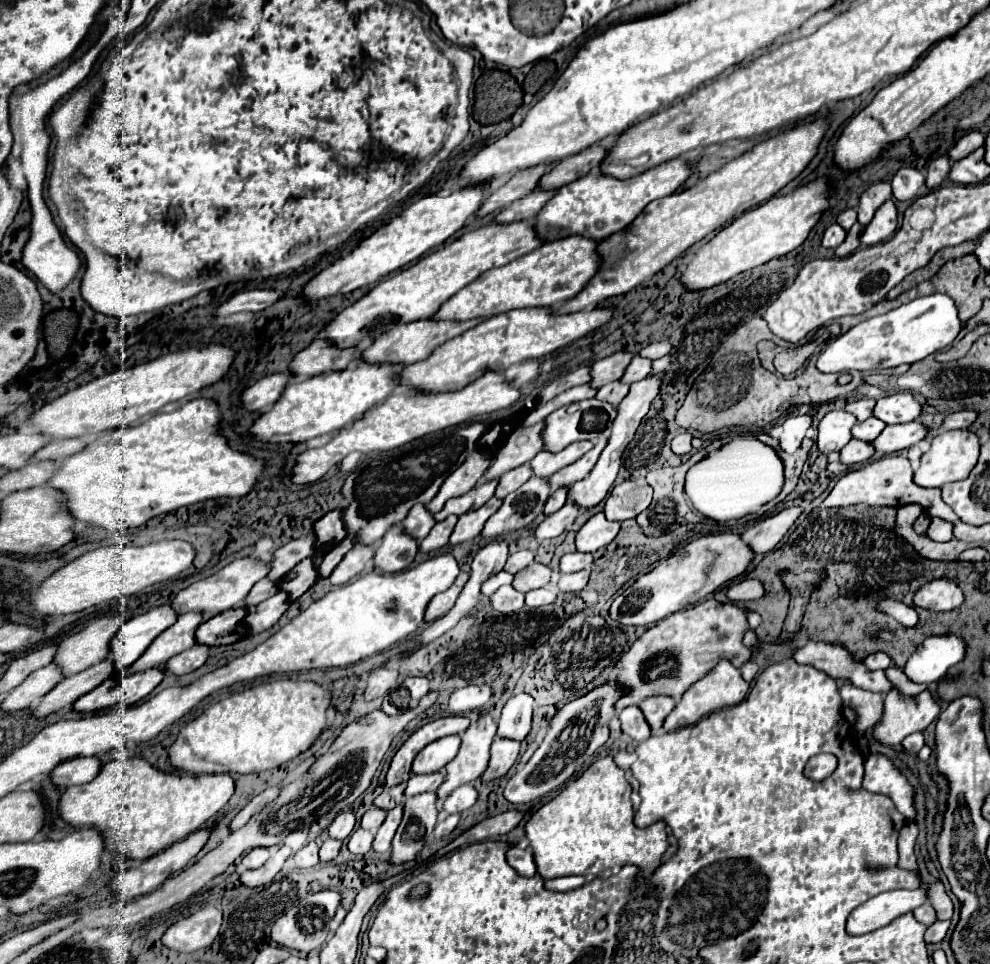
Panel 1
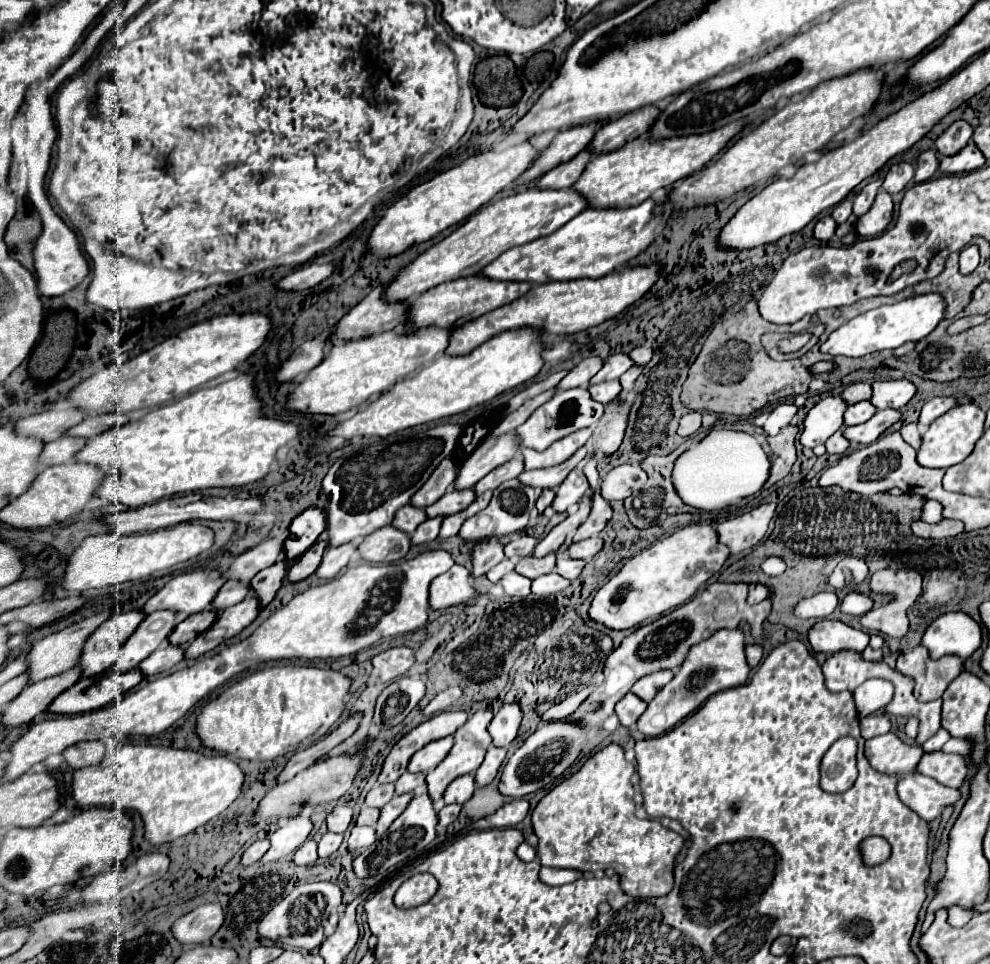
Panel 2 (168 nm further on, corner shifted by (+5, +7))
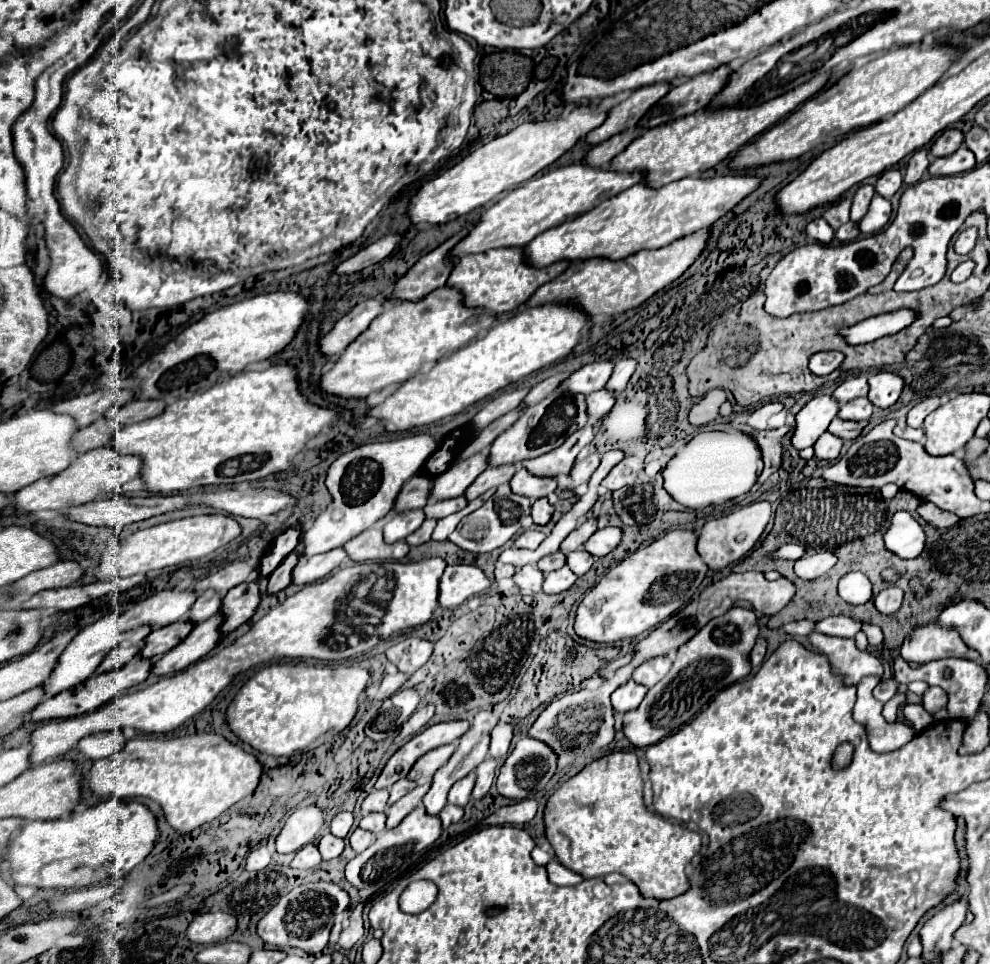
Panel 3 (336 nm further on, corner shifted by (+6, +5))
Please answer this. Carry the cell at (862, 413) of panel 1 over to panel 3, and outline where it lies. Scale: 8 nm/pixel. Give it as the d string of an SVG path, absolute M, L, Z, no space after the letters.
M860 375L860 377L852 377L852 379L846 379L840 387L836 387L834 391L834 399L844 405L846 401L852 401L856 397L866 397L868 395L868 381L866 381L866 375Z

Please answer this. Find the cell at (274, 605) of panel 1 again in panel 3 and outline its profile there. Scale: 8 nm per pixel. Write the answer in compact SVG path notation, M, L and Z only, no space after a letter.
M218 613L208 621L198 623L180 645L170 649L170 653L162 655L162 659L156 659L152 675L178 673L188 665L196 663L198 659L206 657L222 639L222 631L220 631L222 621L224 621L224 615Z

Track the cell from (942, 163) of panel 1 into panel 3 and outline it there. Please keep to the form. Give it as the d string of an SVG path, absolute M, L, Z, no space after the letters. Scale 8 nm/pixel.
M920 149L916 151L912 157L910 157L910 163L908 163L908 169L906 169L906 175L904 175L904 183L908 185L914 185L918 183L924 173L928 171L928 165L930 165L930 155L926 149Z

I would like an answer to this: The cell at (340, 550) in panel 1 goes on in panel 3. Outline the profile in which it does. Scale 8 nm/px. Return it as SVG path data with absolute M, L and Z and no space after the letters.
M296 549L296 551L292 551L292 553L276 567L276 571L268 577L266 593L278 593L278 591L286 589L286 587L292 583L292 571L294 571L294 567L298 565L300 555L302 555L302 551Z

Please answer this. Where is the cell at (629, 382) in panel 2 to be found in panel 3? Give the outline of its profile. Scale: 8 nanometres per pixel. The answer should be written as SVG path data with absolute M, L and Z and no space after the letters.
M590 517L584 525L580 525L580 527L576 527L564 541L562 541L562 545L560 545L560 549L562 551L574 551L574 549L578 549L578 547L582 547L586 541L588 541L588 537L596 531L598 527L596 527L596 519L594 517Z

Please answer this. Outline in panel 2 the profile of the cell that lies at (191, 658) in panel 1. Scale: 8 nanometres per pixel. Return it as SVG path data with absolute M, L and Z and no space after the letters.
M161 645L159 649L155 649L147 659L143 659L143 663L139 665L141 673L145 677L153 677L159 673L169 671L171 667L175 667L179 661L183 659L183 647L175 647L175 645Z

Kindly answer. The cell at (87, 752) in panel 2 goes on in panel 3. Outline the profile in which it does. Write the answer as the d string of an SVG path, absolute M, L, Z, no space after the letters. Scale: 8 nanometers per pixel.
M116 729L116 731L84 737L78 743L78 751L90 761L98 761L98 759L106 759L106 757L114 755L116 751L120 751L124 747L124 743L126 741L122 737L122 731Z

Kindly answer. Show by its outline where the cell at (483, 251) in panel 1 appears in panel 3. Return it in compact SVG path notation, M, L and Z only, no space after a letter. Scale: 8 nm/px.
M580 163L548 171L542 177L522 183L520 187L510 191L504 199L486 209L480 215L478 223L472 227L472 231L450 249L448 259L456 263L462 255L486 253L490 249L500 247L524 247L538 233L558 227L566 221L572 221L582 213L588 213L590 209L596 207L596 203L602 203L612 195L618 195L624 189L640 183L642 177L644 173L614 173L606 169L592 169Z

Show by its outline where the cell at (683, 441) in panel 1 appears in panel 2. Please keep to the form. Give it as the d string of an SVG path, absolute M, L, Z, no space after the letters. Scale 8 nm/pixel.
M689 411L687 415L681 417L677 433L683 435L683 437L691 437L693 433L699 431L699 427L701 427L701 413L699 411Z

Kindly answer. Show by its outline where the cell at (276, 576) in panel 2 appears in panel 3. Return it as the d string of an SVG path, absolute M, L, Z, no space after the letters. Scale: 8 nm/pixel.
M260 579L240 583L234 589L230 589L222 601L222 615L226 617L226 623L222 625L222 633L228 635L230 631L246 623L256 613L260 605L260 597L262 597Z

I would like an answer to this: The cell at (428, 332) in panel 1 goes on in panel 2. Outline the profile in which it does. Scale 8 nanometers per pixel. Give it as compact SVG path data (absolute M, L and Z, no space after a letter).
M469 275L467 279L453 279L451 283L439 283L439 287L433 287L431 291L425 291L423 295L417 295L411 303L411 315L407 317L407 323L415 327L425 325L437 325L447 329L457 329L459 325L473 321L501 305L507 305L521 295L525 295L531 289L531 283L507 283L497 279L487 279L483 275Z

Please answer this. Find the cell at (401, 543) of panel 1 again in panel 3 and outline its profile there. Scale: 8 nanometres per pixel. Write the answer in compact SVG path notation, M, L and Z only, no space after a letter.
M366 529L364 533L360 533L358 537L350 539L344 545L344 551L350 555L352 561L356 563L364 563L364 561L398 561L402 557L406 557L408 553L408 543L406 541L396 541L392 545L388 545L384 541L382 529Z

